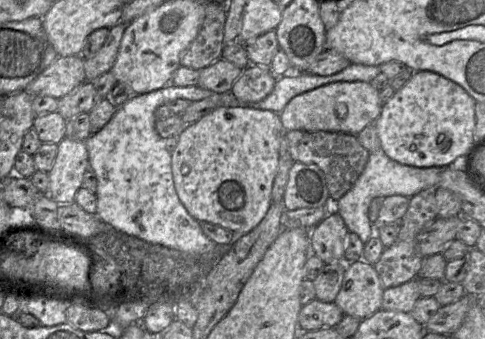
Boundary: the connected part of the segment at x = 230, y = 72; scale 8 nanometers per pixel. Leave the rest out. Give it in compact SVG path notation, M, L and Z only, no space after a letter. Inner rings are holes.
M222 58L199 70L198 86L216 93L229 92L242 69Z

